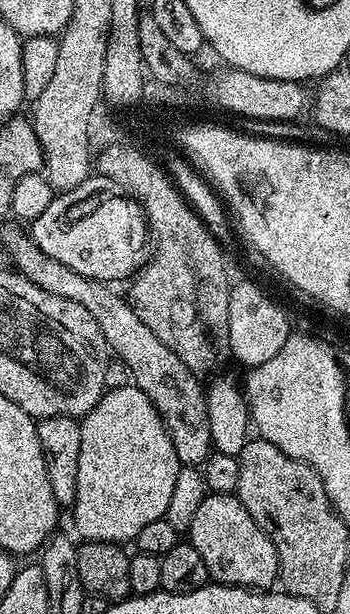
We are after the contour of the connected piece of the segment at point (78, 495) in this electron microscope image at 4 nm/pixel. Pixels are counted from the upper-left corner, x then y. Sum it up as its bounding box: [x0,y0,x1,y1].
[71,385,183,545]

